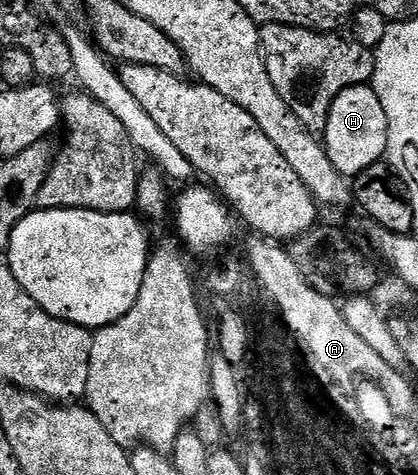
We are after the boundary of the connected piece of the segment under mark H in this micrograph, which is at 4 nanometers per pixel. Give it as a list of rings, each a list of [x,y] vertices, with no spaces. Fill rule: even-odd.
[[[359,84],[342,90],[330,106],[330,118],[326,130],[322,133],[322,143],[334,170],[349,178],[362,174],[370,166],[381,163],[388,151],[388,123],[386,110],[378,102],[378,94],[368,84]]]

